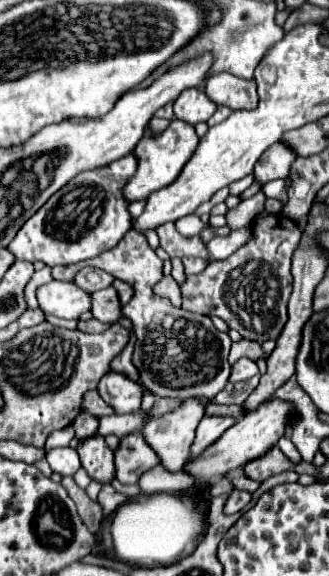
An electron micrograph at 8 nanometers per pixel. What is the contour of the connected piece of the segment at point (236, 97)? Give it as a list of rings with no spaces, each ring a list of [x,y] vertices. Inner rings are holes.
[[[218,73],[206,79],[204,91],[216,105],[230,107],[232,111],[254,109],[258,105],[256,83],[242,81],[240,77],[234,77],[230,73]]]

